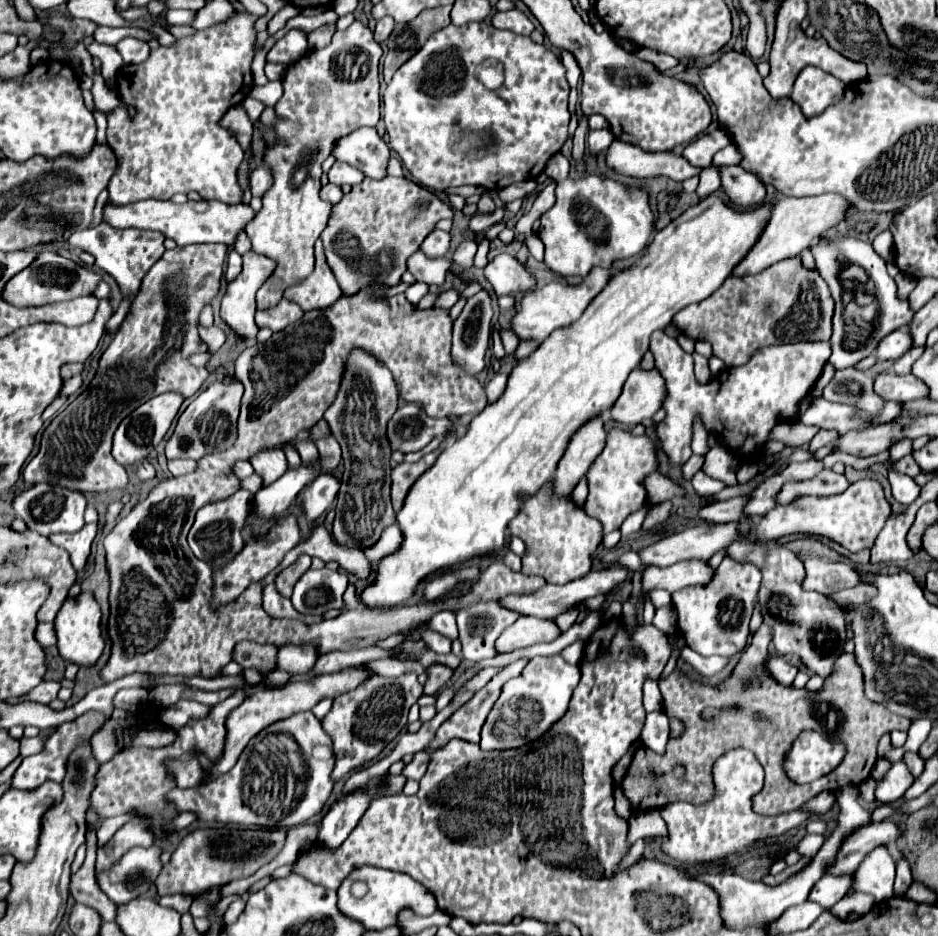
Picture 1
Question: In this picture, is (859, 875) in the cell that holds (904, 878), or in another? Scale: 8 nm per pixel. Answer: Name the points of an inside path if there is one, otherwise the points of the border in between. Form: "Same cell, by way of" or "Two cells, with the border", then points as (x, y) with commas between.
Two cells, with the border (894, 897), (893, 885), (895, 882), (895, 875), (897, 872), (896, 862)

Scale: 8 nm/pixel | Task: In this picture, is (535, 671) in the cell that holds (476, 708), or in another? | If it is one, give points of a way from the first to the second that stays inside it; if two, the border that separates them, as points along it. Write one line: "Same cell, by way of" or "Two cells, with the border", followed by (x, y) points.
Two cells, with the border (479, 743), (481, 742), (482, 726), (495, 701), (500, 696), (502, 686), (508, 680), (519, 676), (528, 662)

